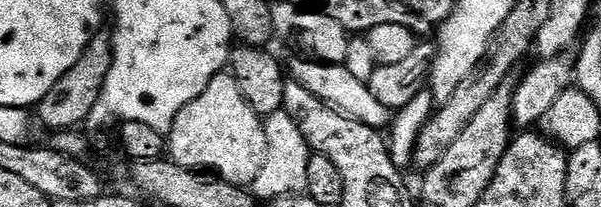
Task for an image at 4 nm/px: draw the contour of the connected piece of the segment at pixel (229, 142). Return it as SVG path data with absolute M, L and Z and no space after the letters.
M222 71L207 83L203 95L191 99L167 135L167 153L179 167L216 173L232 185L252 186L265 162L265 122L249 106L232 73Z

